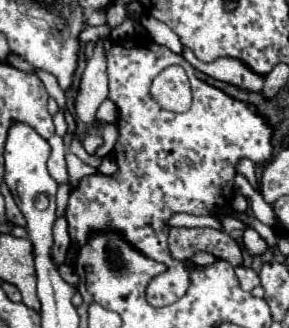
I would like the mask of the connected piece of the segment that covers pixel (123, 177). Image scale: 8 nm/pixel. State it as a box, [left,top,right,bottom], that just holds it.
[66,38,272,306]

